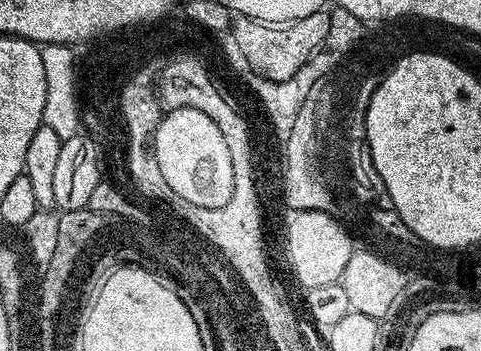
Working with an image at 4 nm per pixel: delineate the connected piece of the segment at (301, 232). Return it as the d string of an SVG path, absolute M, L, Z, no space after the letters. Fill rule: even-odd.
M296 209L286 214L285 233L286 229L287 261L304 290L325 287L325 283L333 283L342 278L345 263L349 263L353 252L352 234L344 226L321 211Z

